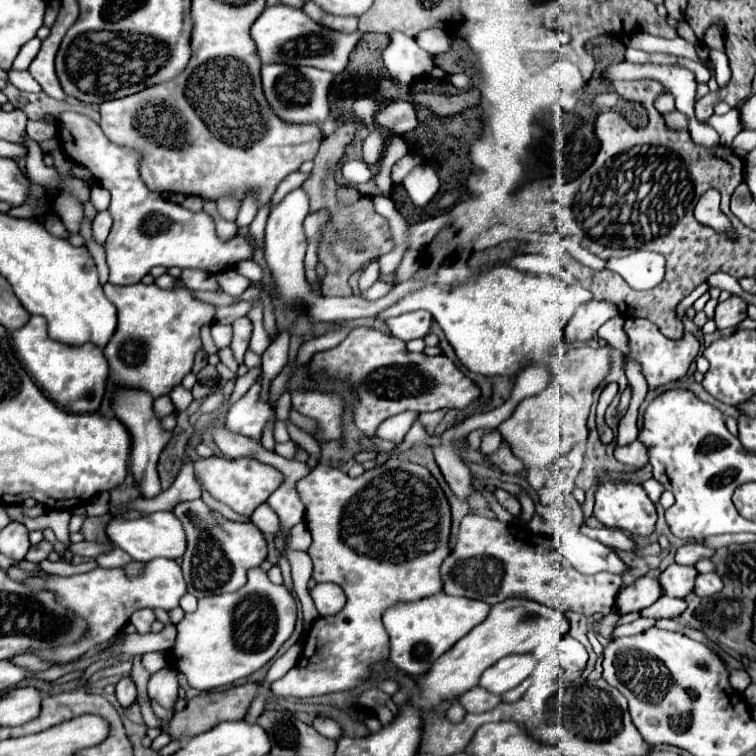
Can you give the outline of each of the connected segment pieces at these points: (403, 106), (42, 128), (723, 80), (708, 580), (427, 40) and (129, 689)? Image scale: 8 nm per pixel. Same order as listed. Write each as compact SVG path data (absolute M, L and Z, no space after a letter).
M395 101L383 108L376 116L376 123L380 127L392 129L393 134L408 132L418 123L413 104L408 101Z
M28 120L26 132L27 135L36 142L54 138L56 135L56 127L53 124L45 123L41 120Z
M711 49L709 58L715 65L716 81L720 87L724 87L730 80L731 71L729 61L724 52Z
M699 574L697 580L695 580L695 588L693 588L693 594L697 596L713 596L717 594L719 590L723 588L723 582L717 574Z
M439 28L425 30L415 40L417 40L417 44L421 48L435 48L435 50L429 50L433 54L439 54L439 52L447 52L449 50L449 36L443 30L439 30Z
M123 678L119 684L117 684L117 700L123 708L129 708L131 704L135 704L137 700L137 688L133 684L131 678Z

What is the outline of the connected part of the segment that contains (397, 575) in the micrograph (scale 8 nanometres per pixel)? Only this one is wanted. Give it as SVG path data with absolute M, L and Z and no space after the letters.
M389 454L383 464L357 478L347 476L339 468L317 464L311 474L295 484L295 490L305 504L305 524L313 536L313 544L307 550L313 560L313 578L317 582L339 584L347 596L347 604L339 614L313 622L299 662L271 684L275 696L311 698L359 686L369 676L369 666L389 656L389 636L381 622L385 608L395 602L419 600L443 590L441 564L445 556L449 556L451 516L445 492L433 474L425 466L399 460L395 454Z

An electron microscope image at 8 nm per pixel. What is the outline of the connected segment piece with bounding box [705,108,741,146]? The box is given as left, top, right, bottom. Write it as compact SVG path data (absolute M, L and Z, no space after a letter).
M731 108L725 116L717 116L717 114L713 114L705 124L709 124L711 128L715 128L717 130L717 134L721 136L721 144L723 146L731 146L731 142L733 142L733 138L741 132L741 122L739 122L739 114L737 114L739 110L737 108Z

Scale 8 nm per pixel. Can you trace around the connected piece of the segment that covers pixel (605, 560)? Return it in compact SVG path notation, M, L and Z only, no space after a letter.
M571 532L561 538L559 552L571 562L575 570L581 574L599 574L599 572L609 572L623 576L631 568L617 556L617 552L599 540L587 538L579 532Z

